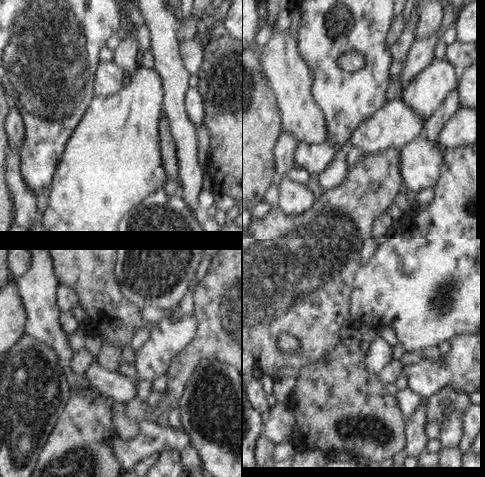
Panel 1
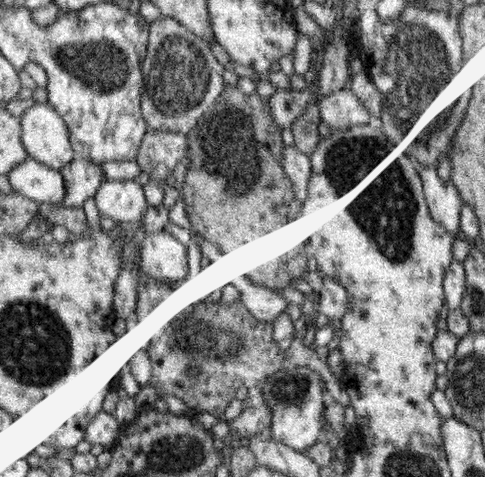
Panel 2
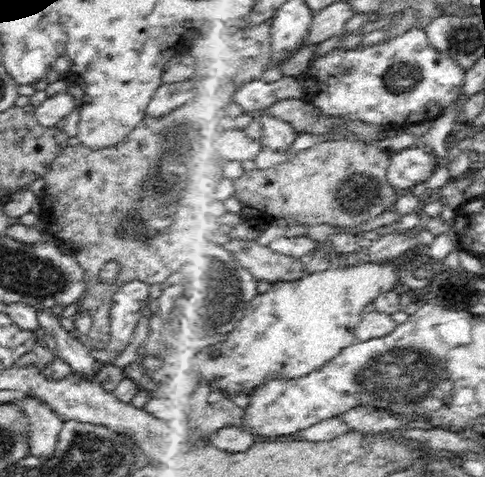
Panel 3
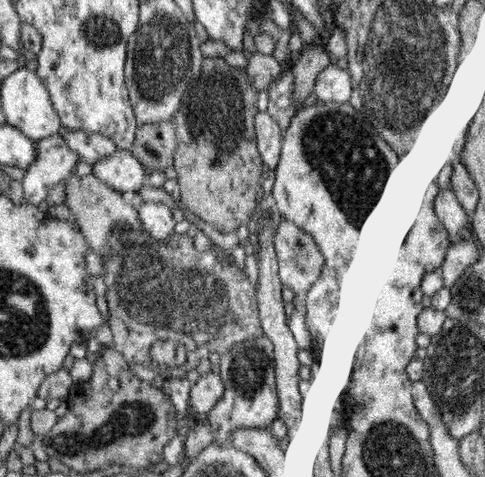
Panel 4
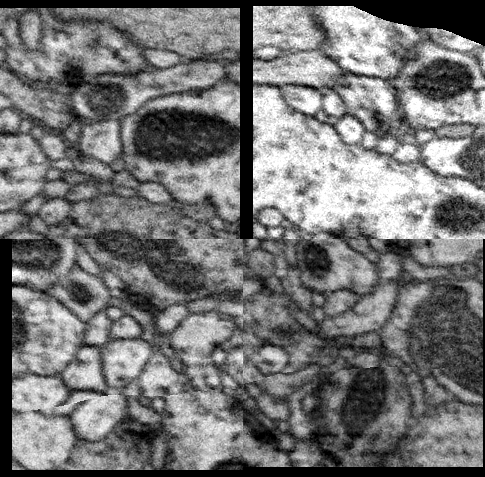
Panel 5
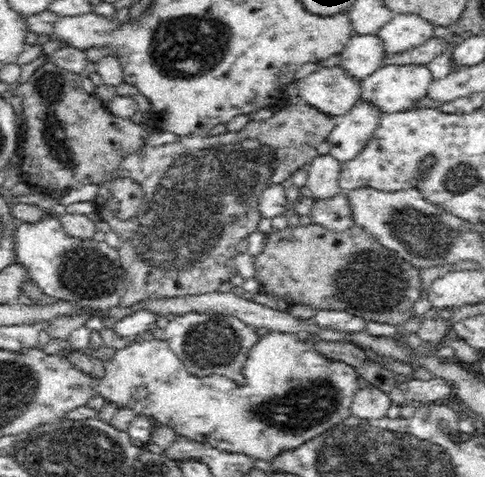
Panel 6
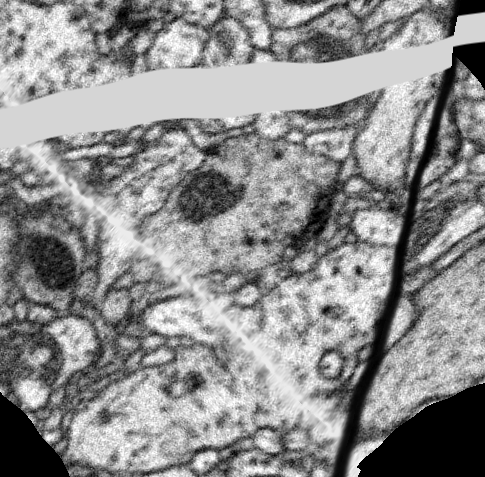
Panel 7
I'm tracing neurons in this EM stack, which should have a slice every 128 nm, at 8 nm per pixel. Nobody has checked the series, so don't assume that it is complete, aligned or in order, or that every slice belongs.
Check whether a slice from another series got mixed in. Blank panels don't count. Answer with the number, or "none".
none

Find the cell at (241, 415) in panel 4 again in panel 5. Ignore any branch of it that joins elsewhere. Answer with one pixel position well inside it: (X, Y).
(326, 263)

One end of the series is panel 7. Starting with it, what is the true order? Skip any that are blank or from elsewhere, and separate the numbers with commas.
7, 5, 2, 4, 6, 1, 3

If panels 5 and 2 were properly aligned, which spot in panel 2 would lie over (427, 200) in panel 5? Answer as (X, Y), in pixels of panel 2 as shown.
(416, 446)

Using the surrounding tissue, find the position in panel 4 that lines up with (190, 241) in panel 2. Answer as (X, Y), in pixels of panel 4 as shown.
(179, 221)

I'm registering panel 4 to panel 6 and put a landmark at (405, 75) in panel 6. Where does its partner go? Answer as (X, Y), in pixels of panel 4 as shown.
(13, 95)

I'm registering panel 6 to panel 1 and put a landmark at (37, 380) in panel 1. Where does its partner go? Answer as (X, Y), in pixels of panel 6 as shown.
(81, 445)

